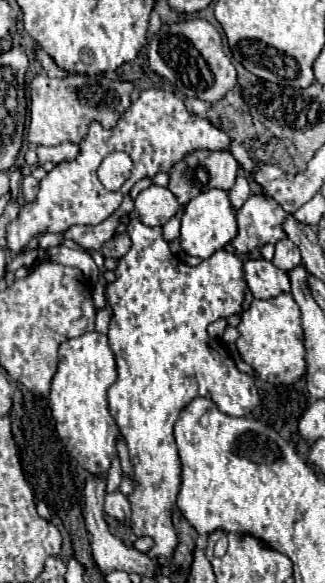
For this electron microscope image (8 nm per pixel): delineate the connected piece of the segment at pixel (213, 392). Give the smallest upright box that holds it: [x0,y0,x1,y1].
[106,218,258,562]

